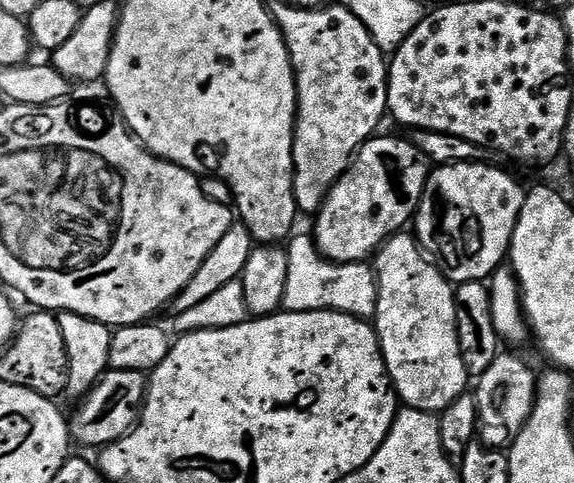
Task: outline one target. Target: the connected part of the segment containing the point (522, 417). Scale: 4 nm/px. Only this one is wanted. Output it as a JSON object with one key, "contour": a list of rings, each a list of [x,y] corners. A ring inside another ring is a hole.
{"contour":[[[500,352],[489,370],[482,373],[476,380],[476,389],[473,389],[476,409],[476,424],[482,430],[480,440],[488,448],[504,448],[521,430],[528,421],[532,407],[535,405],[535,391],[537,387],[537,375],[519,357]],[[491,429],[493,431],[485,431]]]}

